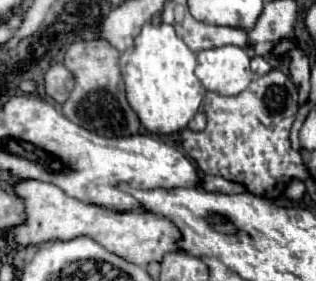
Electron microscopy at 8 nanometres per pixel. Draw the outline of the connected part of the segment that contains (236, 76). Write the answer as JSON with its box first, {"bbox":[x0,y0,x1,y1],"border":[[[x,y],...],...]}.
{"bbox":[196,45,254,95],"border":[[[224,45],[198,53],[196,77],[208,91],[238,95],[250,85],[254,73],[250,71],[250,57],[244,49]]]}

